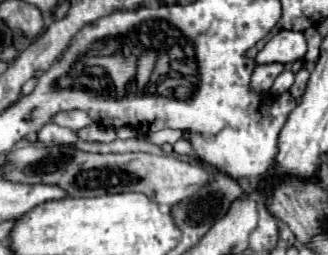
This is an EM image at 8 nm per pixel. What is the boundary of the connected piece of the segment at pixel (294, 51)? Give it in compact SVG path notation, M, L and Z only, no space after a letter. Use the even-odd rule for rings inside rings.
M280 30L276 36L268 40L268 44L256 54L256 64L292 64L296 60L302 60L306 54L306 38L302 32L290 32Z

